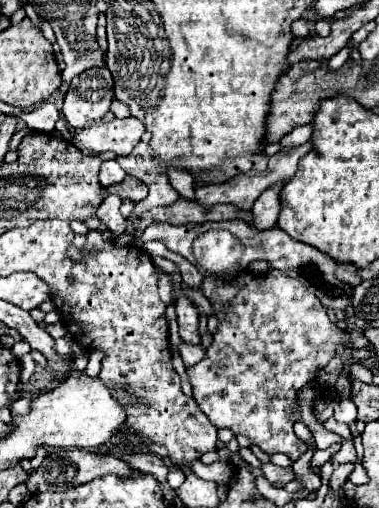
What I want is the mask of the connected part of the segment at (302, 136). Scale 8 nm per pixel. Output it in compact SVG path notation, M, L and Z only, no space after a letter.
M303 125L303 127L295 127L291 133L287 133L279 143L281 145L289 145L289 147L299 147L301 143L307 143L311 139L311 125Z

